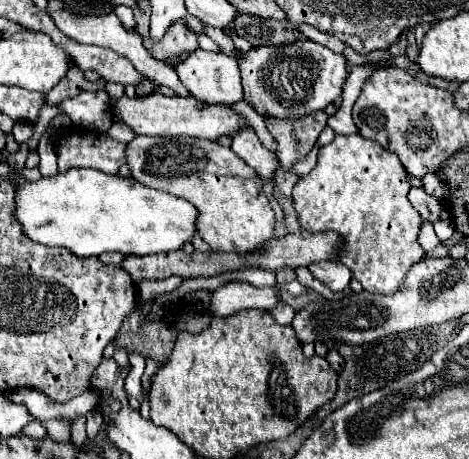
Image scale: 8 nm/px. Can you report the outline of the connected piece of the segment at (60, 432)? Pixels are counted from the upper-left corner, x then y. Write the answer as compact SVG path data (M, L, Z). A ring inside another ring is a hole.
M52 419L50 422L42 422L46 426L49 436L56 442L69 442L71 438L71 425L64 420Z

